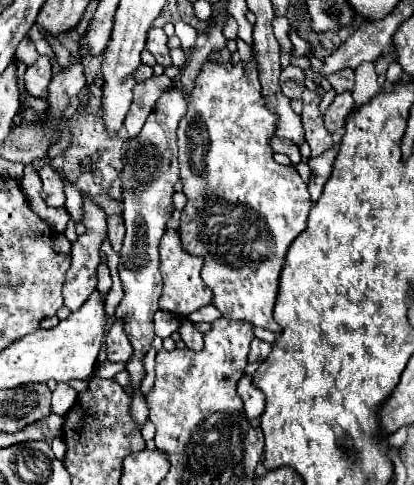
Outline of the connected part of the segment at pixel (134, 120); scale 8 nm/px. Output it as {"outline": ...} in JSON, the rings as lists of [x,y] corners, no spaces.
{"outline":[[[165,75],[159,77],[151,77],[143,83],[137,83],[137,87],[133,89],[133,103],[131,109],[125,117],[125,131],[129,135],[129,139],[133,139],[133,135],[139,135],[141,127],[147,121],[147,115],[153,111],[155,101],[161,97],[161,93],[171,85],[171,79]]]}

